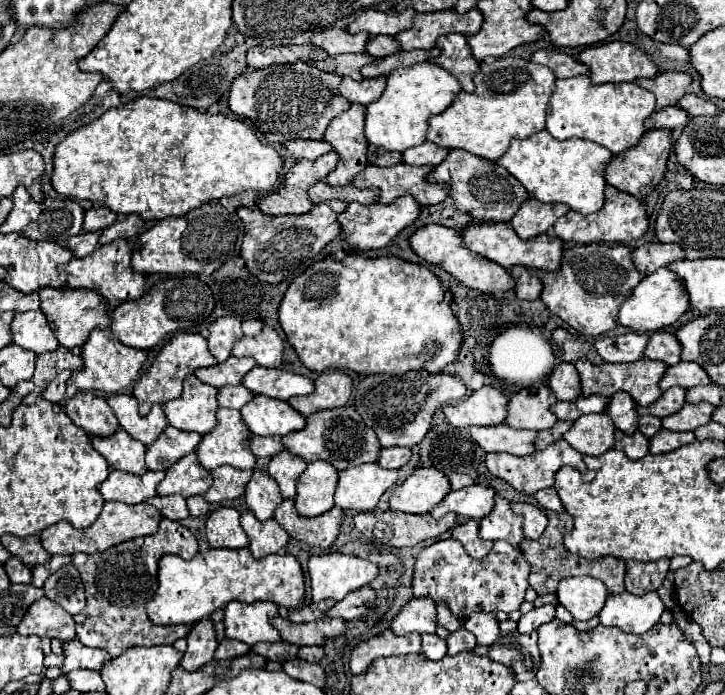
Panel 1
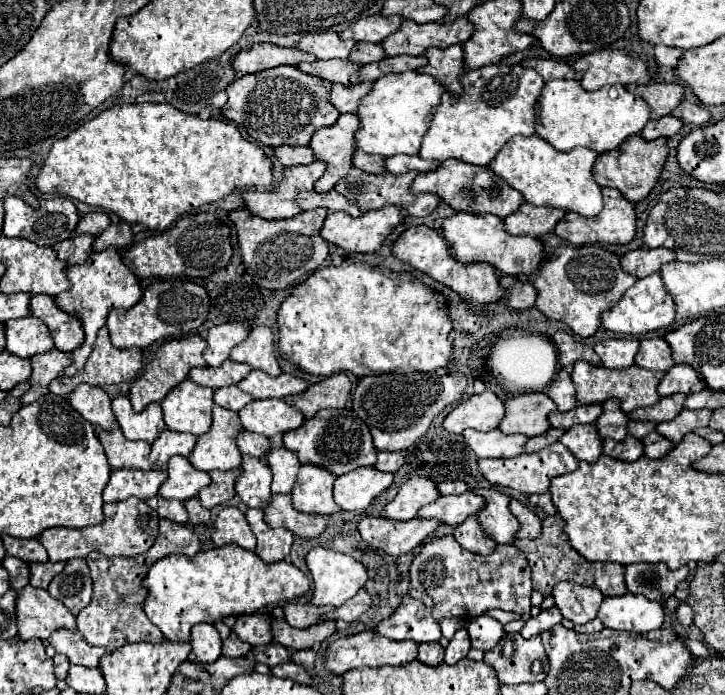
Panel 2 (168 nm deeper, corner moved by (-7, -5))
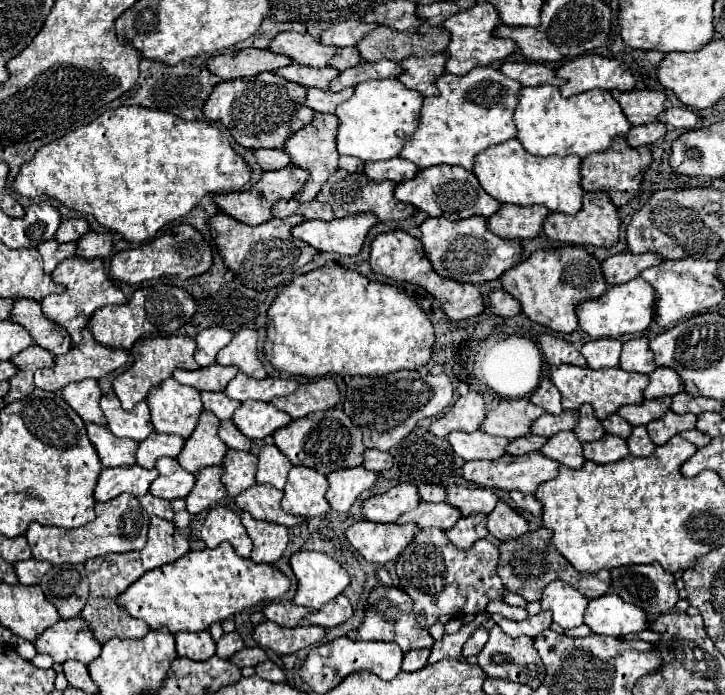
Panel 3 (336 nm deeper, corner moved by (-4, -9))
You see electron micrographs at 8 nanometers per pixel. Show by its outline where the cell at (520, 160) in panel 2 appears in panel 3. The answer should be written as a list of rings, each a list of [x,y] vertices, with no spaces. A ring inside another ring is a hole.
[[[518,138],[506,140],[498,146],[492,146],[480,152],[474,160],[474,174],[494,200],[502,204],[518,204],[532,206],[542,204],[552,212],[576,214],[582,206],[584,190],[580,188],[580,158],[576,156],[534,156],[522,150]]]

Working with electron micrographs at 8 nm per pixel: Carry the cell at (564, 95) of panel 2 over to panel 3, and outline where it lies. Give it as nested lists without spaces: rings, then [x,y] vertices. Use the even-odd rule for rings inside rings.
[[[556,86],[520,88],[518,106],[514,110],[514,124],[518,128],[516,138],[524,150],[536,156],[568,156],[576,154],[586,158],[592,152],[608,150],[614,136],[624,136],[630,130],[630,122],[624,118],[620,104],[606,90],[590,90],[570,98],[562,98]]]

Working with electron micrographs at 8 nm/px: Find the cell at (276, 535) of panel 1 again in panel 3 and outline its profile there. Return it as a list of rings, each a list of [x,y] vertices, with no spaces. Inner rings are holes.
[[[242,512],[242,524],[246,526],[248,536],[252,538],[254,544],[252,560],[274,564],[288,544],[288,530],[274,522],[256,520],[248,512]]]

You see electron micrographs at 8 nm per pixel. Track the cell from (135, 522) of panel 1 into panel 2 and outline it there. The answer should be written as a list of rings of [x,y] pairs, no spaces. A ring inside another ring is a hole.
[[[129,498],[115,504],[105,504],[105,522],[81,530],[73,528],[49,528],[39,536],[39,542],[47,548],[51,562],[67,562],[71,558],[85,558],[91,552],[105,556],[135,556],[149,550],[159,534],[159,516],[143,500]]]

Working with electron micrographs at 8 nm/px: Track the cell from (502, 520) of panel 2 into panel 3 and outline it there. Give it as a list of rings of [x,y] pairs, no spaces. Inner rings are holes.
[[[448,486],[446,488],[446,504],[458,508],[462,516],[482,512],[490,514],[498,502],[498,496],[486,488],[464,488],[464,486]]]

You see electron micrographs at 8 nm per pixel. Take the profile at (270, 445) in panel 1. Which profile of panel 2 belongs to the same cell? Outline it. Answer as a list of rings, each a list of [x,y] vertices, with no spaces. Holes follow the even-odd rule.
[[[241,432],[237,436],[237,446],[243,454],[253,456],[253,458],[263,458],[271,450],[271,442],[265,436],[257,436],[251,432]]]

